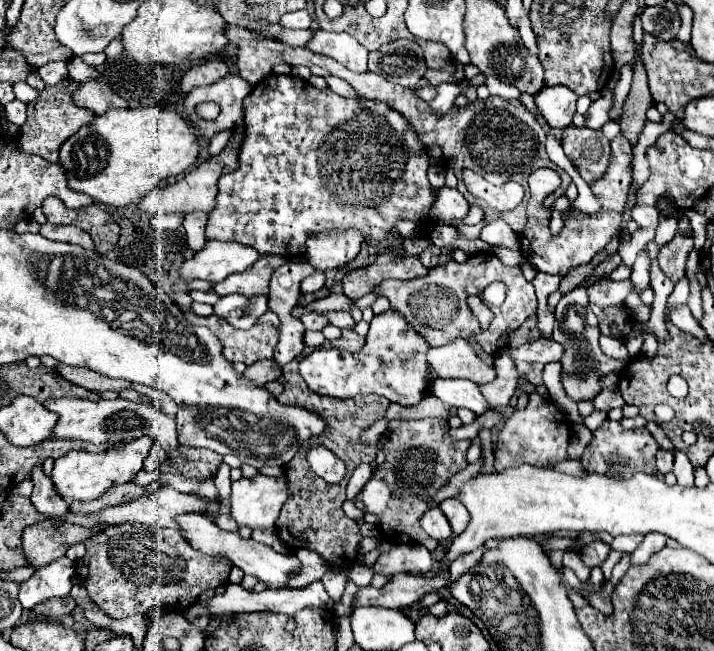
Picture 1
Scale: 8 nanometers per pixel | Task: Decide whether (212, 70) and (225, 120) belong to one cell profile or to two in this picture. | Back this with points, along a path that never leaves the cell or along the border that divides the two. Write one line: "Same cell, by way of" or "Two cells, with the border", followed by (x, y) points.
Two cells, with the border (185, 95), (188, 95), (194, 88), (215, 84), (216, 82), (218, 82), (218, 80), (224, 79), (224, 76), (227, 76), (230, 72)

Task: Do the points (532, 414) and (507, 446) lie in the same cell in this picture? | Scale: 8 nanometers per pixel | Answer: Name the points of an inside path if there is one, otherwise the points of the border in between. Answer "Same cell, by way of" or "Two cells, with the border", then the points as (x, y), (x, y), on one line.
Same cell, by way of (524, 434)

